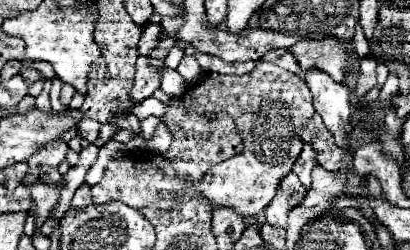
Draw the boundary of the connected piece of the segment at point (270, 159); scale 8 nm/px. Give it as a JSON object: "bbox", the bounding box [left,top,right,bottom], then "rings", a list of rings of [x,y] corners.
{"bbox":[182,62,314,216],"rings":[[[256,62],[256,68],[244,76],[206,74],[200,82],[186,90],[182,96],[182,106],[198,114],[226,112],[238,126],[238,134],[244,142],[244,148],[238,156],[232,156],[230,160],[216,164],[206,172],[198,192],[204,194],[214,208],[232,206],[242,216],[252,216],[264,210],[276,196],[282,176],[292,172],[294,160],[302,152],[302,140],[298,140],[298,132],[302,130],[302,124],[314,116],[312,96],[306,82],[290,70]]]}

